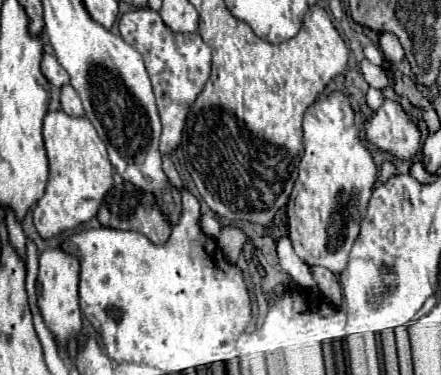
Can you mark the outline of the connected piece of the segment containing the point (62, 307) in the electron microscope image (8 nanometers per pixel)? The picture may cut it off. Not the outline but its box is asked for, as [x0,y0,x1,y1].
[38,248,82,346]

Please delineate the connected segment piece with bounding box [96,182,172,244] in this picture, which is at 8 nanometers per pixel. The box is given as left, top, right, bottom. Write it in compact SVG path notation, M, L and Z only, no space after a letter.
M124 182L120 188L112 188L100 210L98 210L98 222L106 228L116 228L116 230L136 230L142 232L146 238L150 238L154 244L166 244L172 232L172 226L166 218L166 214L160 210L160 206L156 204L156 196L150 192L142 192L140 188L136 188L130 182Z

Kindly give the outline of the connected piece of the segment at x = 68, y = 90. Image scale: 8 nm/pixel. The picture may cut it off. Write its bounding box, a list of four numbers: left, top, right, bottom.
[60,86,84,116]

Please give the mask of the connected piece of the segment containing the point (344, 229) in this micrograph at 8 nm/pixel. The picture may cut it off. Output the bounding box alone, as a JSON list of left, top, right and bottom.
[288,92,376,274]

